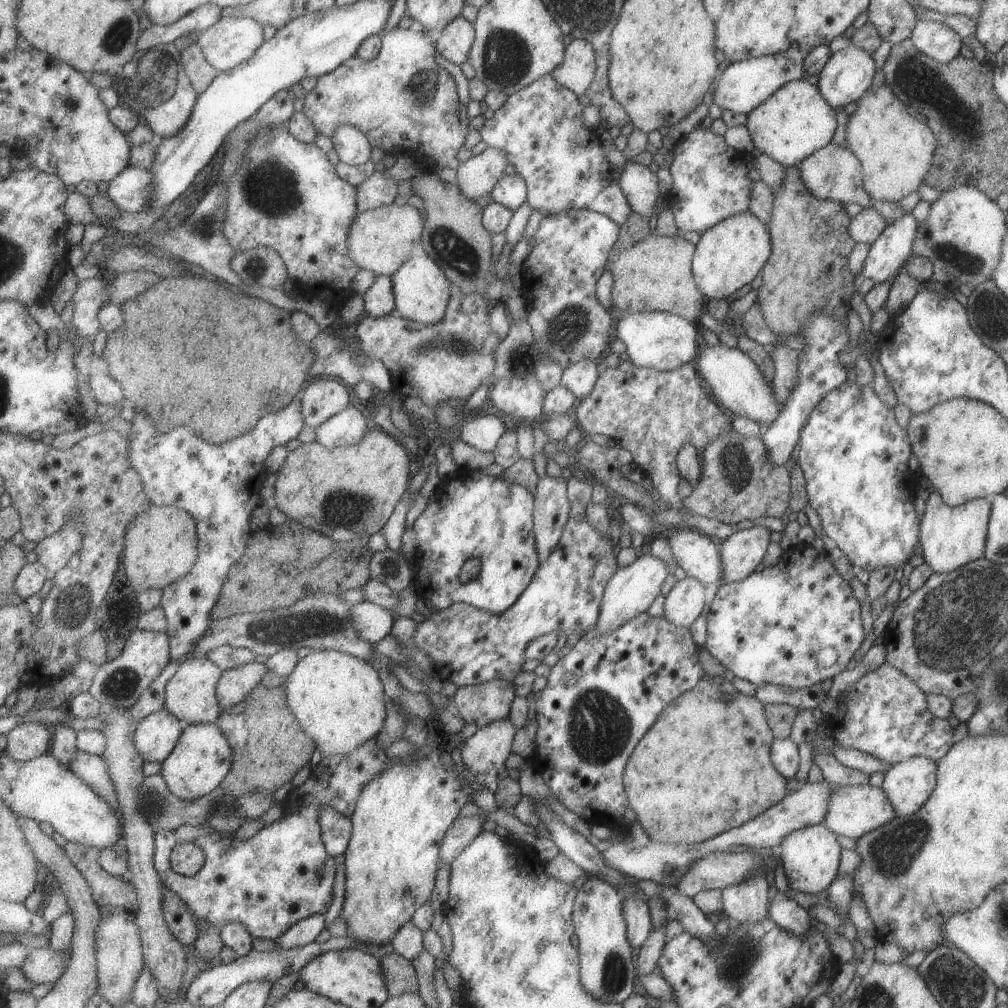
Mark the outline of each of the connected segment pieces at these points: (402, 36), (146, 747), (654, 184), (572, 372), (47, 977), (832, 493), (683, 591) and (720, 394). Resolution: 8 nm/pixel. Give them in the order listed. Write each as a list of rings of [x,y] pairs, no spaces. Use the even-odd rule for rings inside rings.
[[[397,27],[391,32],[383,33],[383,36],[382,54],[374,61],[367,61],[357,55],[333,73],[321,76],[316,89],[305,100],[305,113],[314,121],[319,134],[334,138],[338,128],[350,124],[367,133],[374,148],[386,148],[396,158],[408,156],[416,167],[417,155],[423,155],[426,158],[425,172],[428,174],[438,173],[444,168],[459,171],[463,162],[458,160],[458,154],[466,144],[466,137],[471,135],[472,114],[460,98],[456,78],[438,64],[437,35],[427,30],[416,32]]]
[[[163,708],[140,722],[136,731],[136,746],[145,762],[165,763],[180,744],[184,731],[190,727],[188,721]]]
[[[626,162],[623,168],[621,184],[630,201],[631,209],[646,220],[650,220],[656,214],[660,195],[657,174],[640,163]]]
[[[586,359],[564,371],[562,384],[566,388],[573,390],[578,395],[580,401],[592,396],[592,389],[596,386],[596,380],[600,376],[597,364],[597,362]]]
[[[36,946],[30,951],[22,967],[24,974],[26,974],[34,984],[50,984],[50,982],[54,984],[64,976],[69,966],[68,958],[66,958],[64,952],[56,952],[51,946],[42,948]]]
[[[857,381],[854,383],[844,382],[844,384],[840,384],[838,388],[834,388],[834,390],[826,394],[816,405],[816,408],[812,410],[807,423],[801,430],[801,436],[799,437],[800,448],[796,449],[799,467],[802,469],[803,477],[805,478],[805,488],[809,504],[818,512],[824,532],[836,542],[838,548],[846,554],[856,570],[864,568],[867,572],[872,572],[876,568],[884,568],[885,566],[892,566],[895,569],[904,568],[912,555],[922,552],[920,544],[920,516],[918,516],[914,509],[915,497],[912,496],[912,490],[910,490],[910,484],[908,484],[908,482],[912,482],[912,470],[909,467],[909,460],[913,452],[908,432],[898,424],[894,414],[895,410],[881,401],[876,392],[874,392],[873,386],[862,388]]]
[[[697,578],[677,581],[665,596],[665,617],[680,628],[690,628],[703,613],[708,590]]]
[[[701,340],[695,366],[698,374],[702,376],[704,386],[712,392],[714,399],[734,412],[736,416],[744,416],[758,424],[766,423],[770,426],[782,412],[784,404],[780,404],[780,400],[775,399],[772,382],[764,378],[760,368],[738,347],[728,348],[721,343],[719,346],[708,346]]]

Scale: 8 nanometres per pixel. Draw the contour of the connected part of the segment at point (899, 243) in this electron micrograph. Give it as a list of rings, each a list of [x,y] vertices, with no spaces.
[[[912,213],[886,226],[880,238],[870,245],[868,258],[862,266],[863,278],[870,278],[875,284],[894,282],[911,257],[918,226]]]

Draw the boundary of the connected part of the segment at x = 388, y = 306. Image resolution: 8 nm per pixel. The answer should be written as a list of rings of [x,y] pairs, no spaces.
[[[378,275],[371,289],[363,292],[367,312],[375,317],[390,316],[397,312],[393,276]]]

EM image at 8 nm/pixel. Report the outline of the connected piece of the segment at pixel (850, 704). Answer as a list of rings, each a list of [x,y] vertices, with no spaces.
[[[887,662],[882,664],[878,670],[870,674],[865,673],[851,686],[846,686],[836,700],[838,710],[836,714],[828,718],[830,736],[835,740],[836,746],[856,748],[856,750],[882,760],[889,767],[915,756],[929,758],[935,763],[940,762],[954,744],[952,739],[954,728],[946,719],[938,718],[928,710],[925,692],[922,692],[908,676],[904,676],[900,670],[896,670]]]

